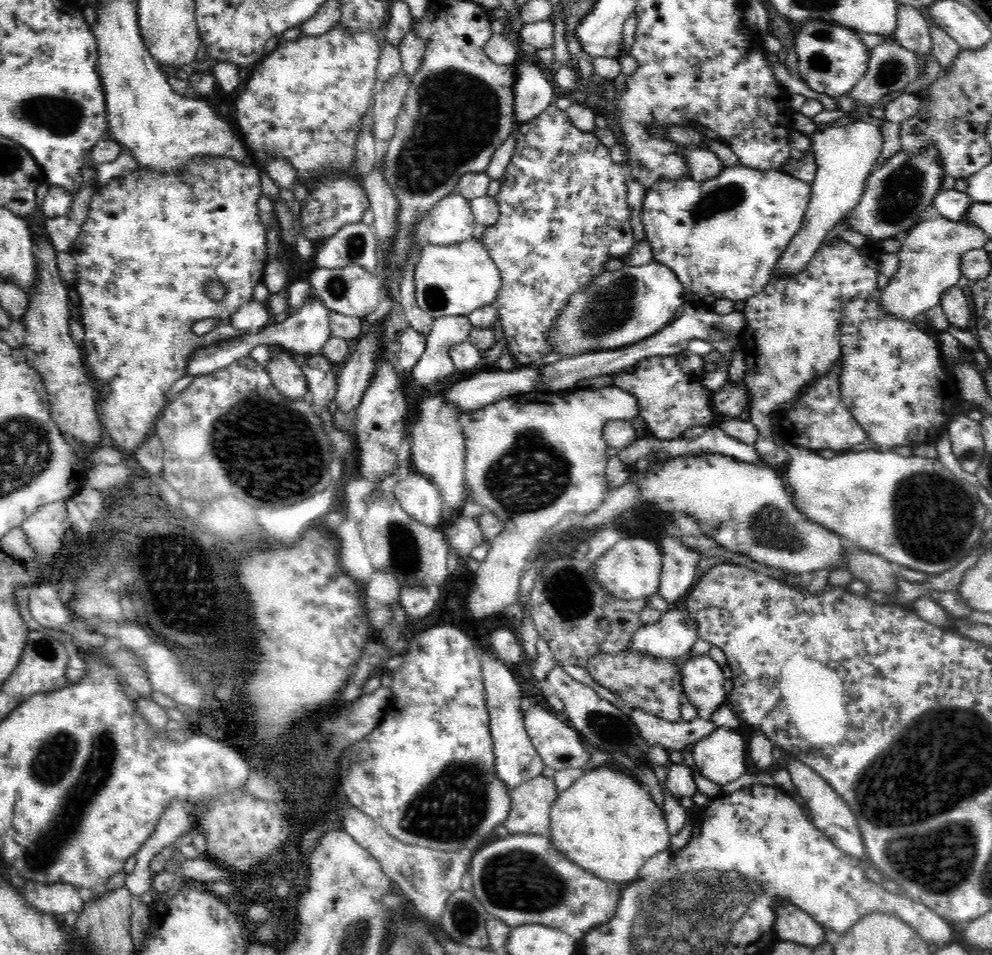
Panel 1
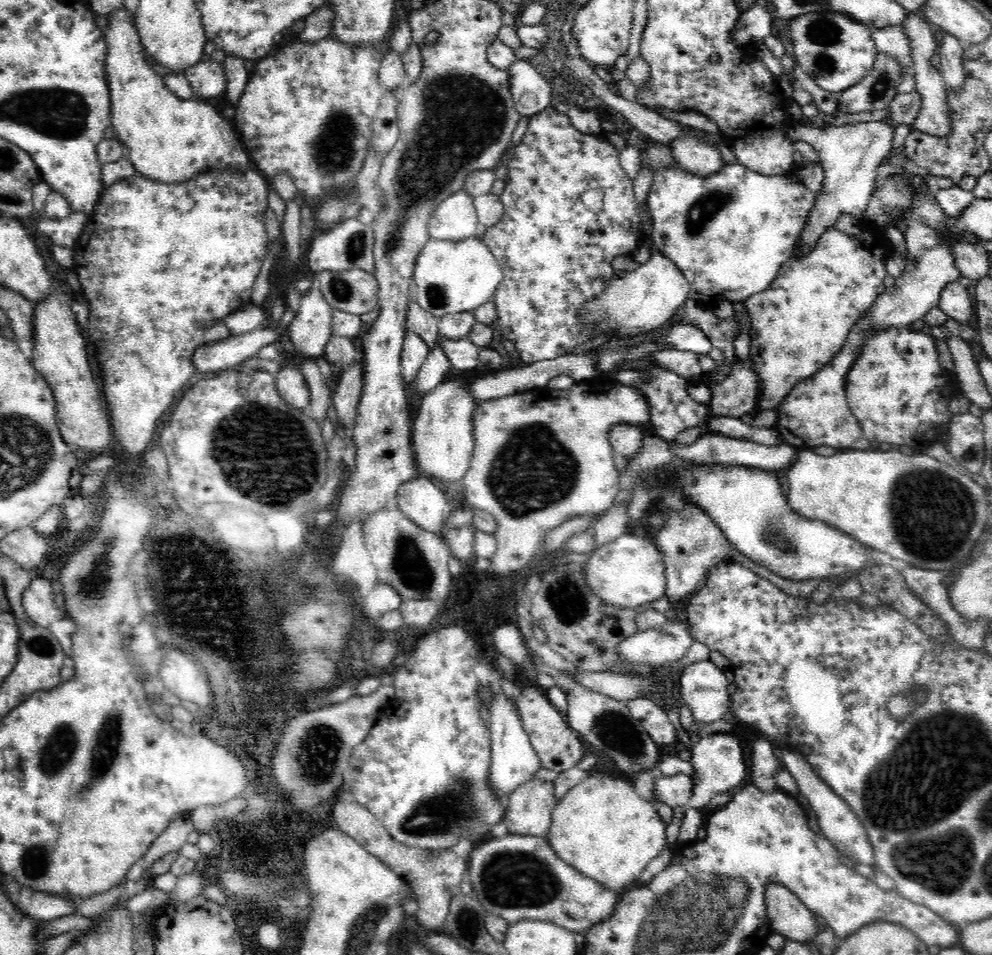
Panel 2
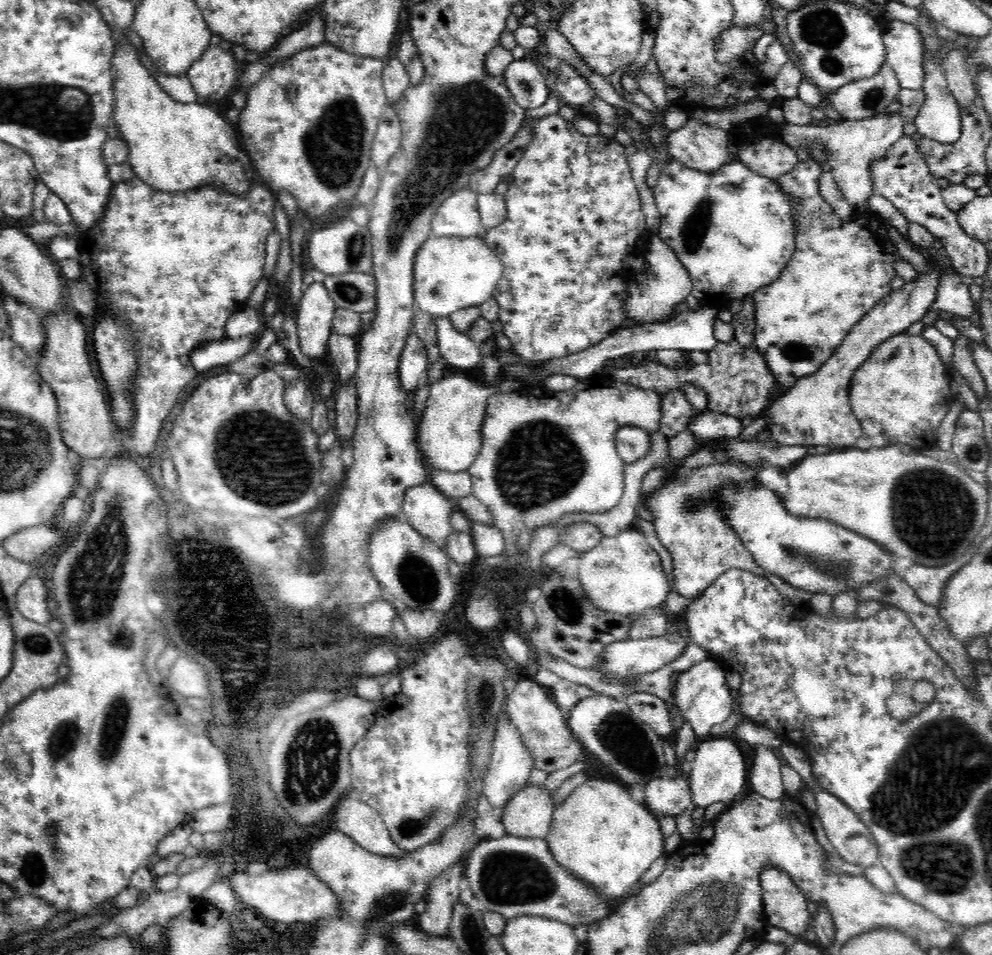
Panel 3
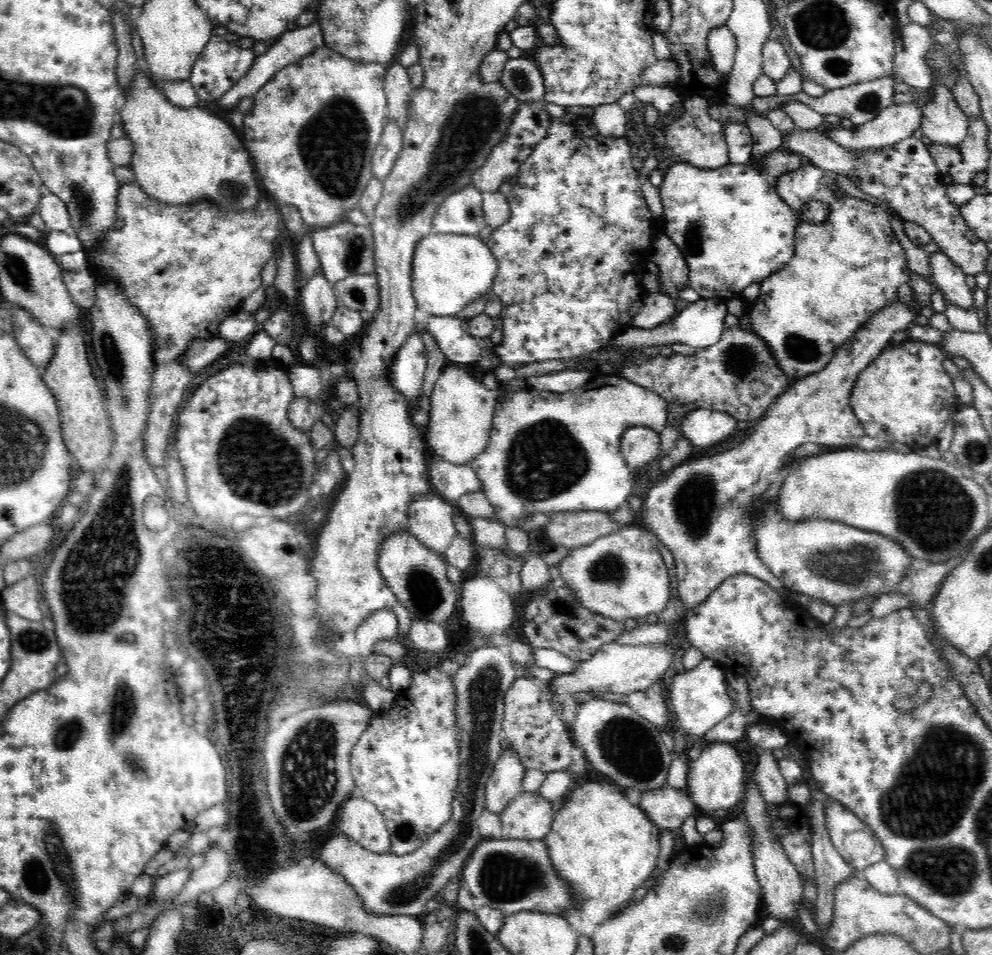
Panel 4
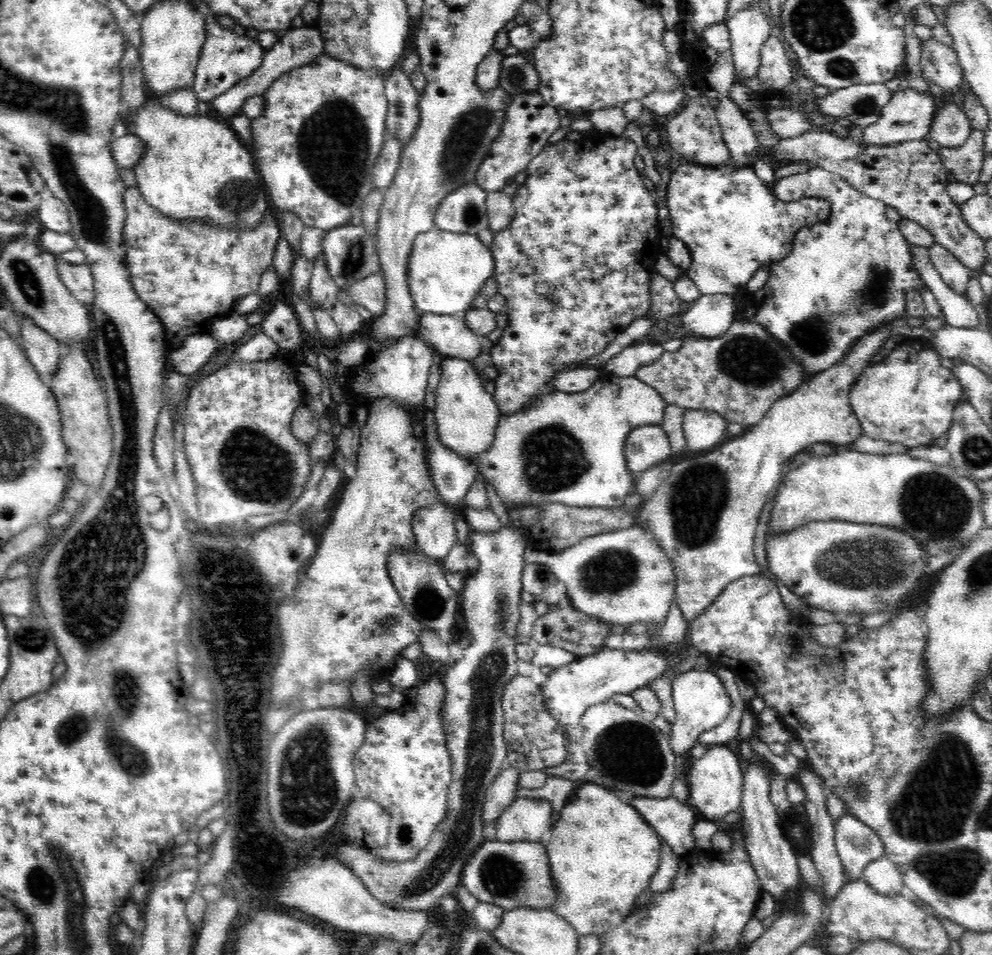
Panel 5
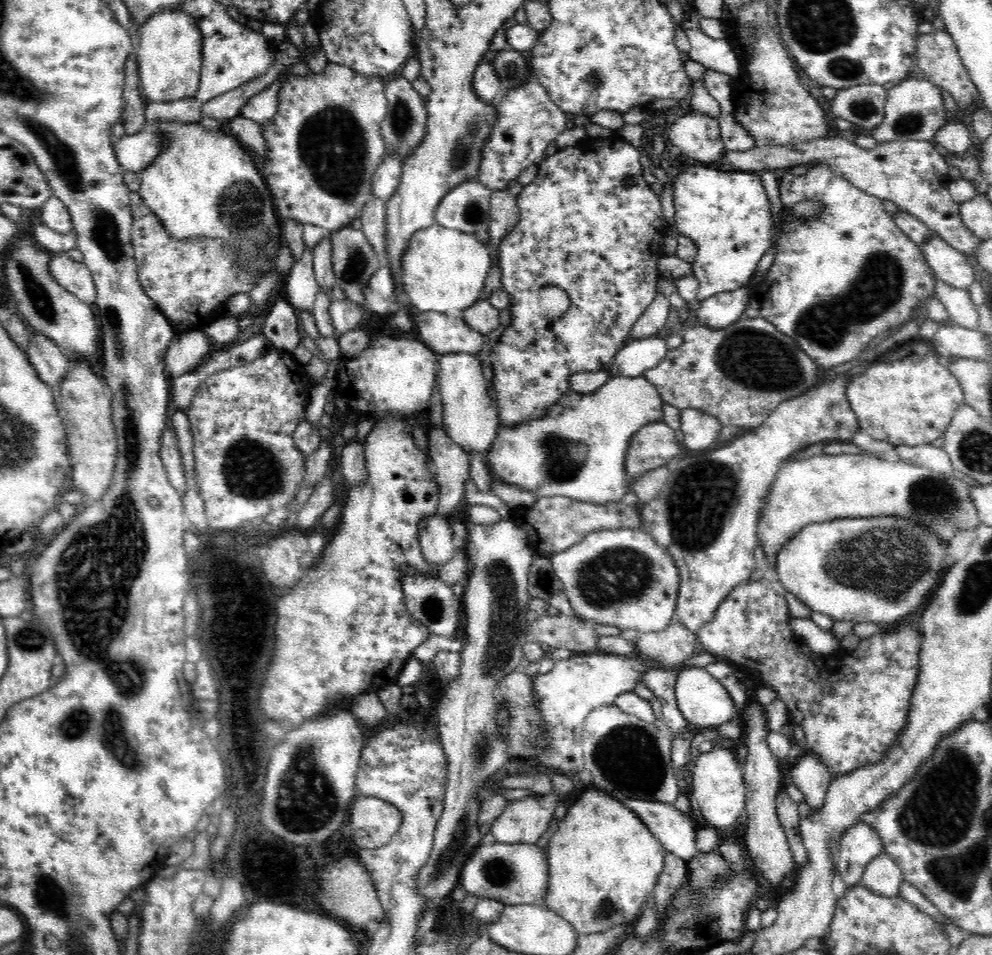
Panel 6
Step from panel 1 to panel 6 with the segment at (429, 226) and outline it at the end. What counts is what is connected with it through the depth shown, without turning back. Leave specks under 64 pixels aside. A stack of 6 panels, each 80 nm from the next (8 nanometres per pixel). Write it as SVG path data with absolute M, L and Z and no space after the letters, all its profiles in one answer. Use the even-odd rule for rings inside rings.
M477 178L472 181L464 181L462 184L449 190L444 198L441 198L435 213L435 223L450 230L476 235L479 231L488 231L490 219L491 190L480 183Z

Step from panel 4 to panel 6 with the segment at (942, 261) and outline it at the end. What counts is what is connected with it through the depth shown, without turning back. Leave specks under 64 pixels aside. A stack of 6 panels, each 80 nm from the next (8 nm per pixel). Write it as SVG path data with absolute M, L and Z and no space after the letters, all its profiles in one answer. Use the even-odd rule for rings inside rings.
M932 232L922 249L937 278L948 286L967 289L975 281L974 271L968 266L964 253L948 245L938 234Z

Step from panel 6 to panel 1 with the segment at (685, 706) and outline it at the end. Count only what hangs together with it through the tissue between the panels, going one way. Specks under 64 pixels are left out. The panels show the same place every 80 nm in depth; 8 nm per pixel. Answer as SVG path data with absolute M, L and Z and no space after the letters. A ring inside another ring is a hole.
M710 655L687 656L681 661L681 685L686 701L697 708L697 716L712 720L718 708L727 704L722 667Z

